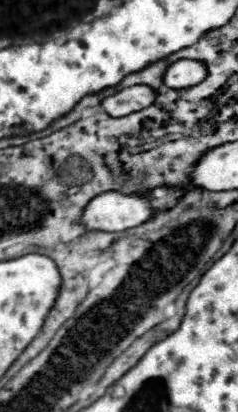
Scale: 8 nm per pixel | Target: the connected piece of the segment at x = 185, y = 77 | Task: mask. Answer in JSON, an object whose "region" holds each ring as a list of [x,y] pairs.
{"region":[[[177,60],[169,64],[169,68],[163,74],[163,84],[167,88],[189,88],[199,84],[207,76],[207,68],[201,62],[191,62],[191,60]]]}

